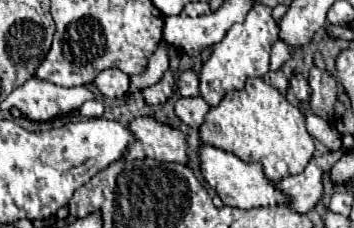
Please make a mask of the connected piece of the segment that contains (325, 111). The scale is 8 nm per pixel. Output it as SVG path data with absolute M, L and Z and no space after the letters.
M313 67L309 71L309 85L311 85L311 111L323 119L331 117L333 113L333 105L337 99L337 81L331 73Z

